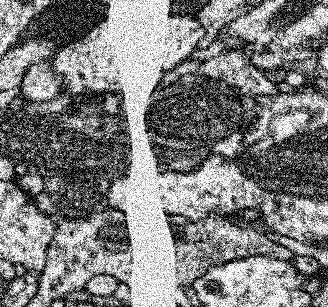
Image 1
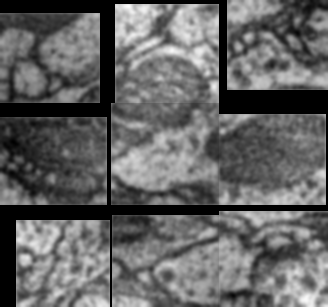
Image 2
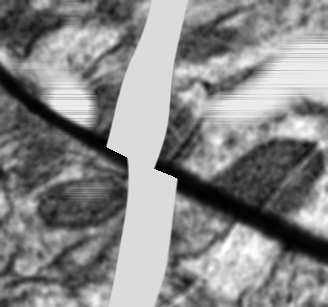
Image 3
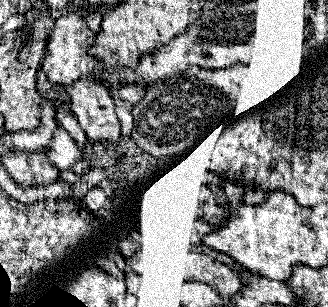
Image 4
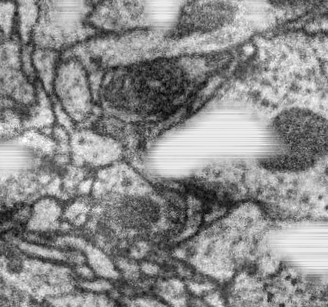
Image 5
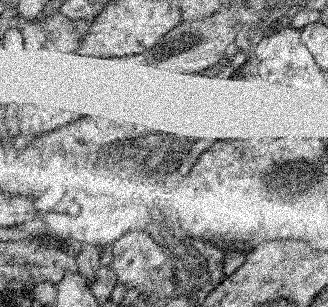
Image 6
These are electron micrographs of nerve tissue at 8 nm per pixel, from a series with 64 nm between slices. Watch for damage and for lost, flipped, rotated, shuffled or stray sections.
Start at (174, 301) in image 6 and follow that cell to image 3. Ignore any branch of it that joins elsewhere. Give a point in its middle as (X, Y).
(85, 254)

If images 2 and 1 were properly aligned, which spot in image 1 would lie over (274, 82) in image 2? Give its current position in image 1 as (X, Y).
(315, 118)

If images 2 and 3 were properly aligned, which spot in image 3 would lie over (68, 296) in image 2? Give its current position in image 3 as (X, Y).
(23, 283)

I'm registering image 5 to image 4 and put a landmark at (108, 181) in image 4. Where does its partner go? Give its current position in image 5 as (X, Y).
(78, 140)

